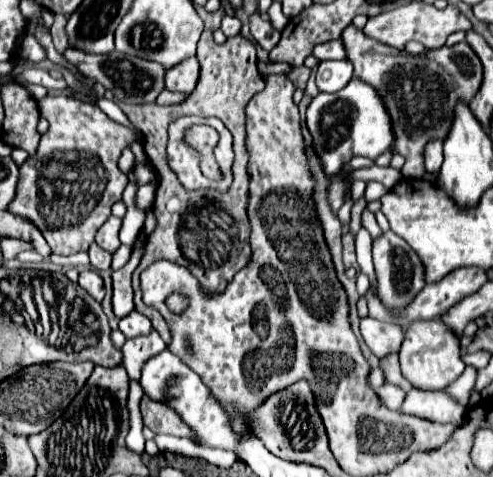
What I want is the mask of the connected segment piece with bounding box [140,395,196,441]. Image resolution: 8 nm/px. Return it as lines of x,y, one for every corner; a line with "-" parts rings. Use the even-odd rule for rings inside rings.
142,395
140,411
144,425
154,433
166,433
196,441
196,433
182,421
182,417
170,405
166,405
166,401
154,401
148,395

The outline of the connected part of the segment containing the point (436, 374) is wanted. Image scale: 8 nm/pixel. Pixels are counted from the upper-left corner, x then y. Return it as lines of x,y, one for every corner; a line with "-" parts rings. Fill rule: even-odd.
414,321
404,337
400,347
400,367
402,375
422,391
444,391
450,383
458,379
464,371
464,361
458,353
458,339
454,333
440,321

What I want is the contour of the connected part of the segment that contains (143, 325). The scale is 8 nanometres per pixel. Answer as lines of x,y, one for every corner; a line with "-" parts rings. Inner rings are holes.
132,311
130,315
120,319
120,331
124,333
126,339
134,339
134,337
148,335
152,331
152,323
146,315
142,315
138,311

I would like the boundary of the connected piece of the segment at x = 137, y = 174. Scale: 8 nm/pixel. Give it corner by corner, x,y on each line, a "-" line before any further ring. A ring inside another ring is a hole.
138,163
132,175
134,175
134,179
136,179
138,187
142,187
142,185
146,185
150,179
154,179
154,171
150,173
150,167
148,167
146,163

